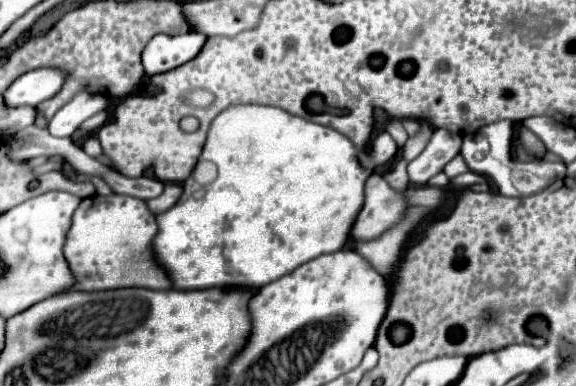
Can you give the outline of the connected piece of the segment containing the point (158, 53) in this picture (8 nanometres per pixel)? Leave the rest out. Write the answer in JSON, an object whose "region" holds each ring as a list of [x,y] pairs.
{"region":[[[187,32],[181,36],[157,34],[143,50],[143,66],[147,76],[169,72],[189,60],[193,60],[207,38],[199,32]]]}

